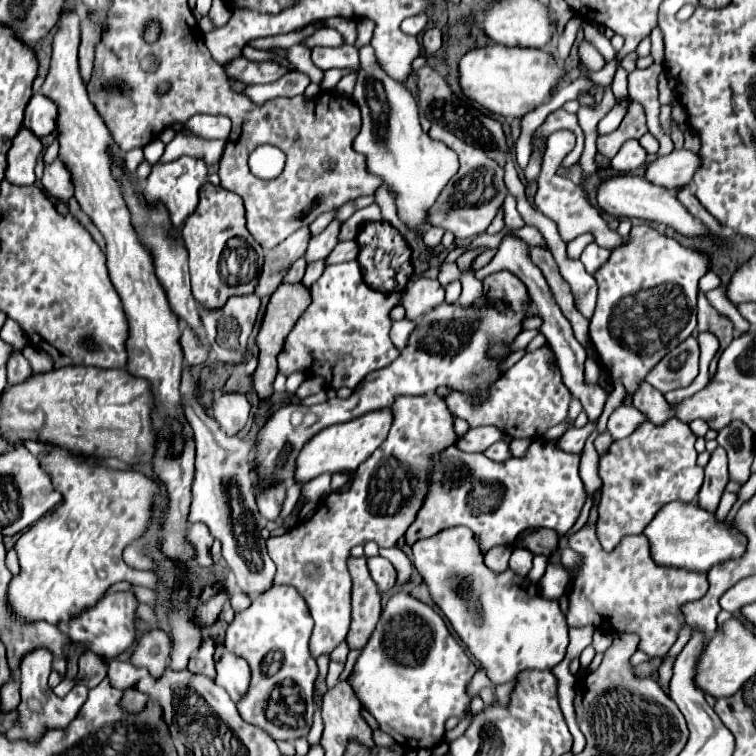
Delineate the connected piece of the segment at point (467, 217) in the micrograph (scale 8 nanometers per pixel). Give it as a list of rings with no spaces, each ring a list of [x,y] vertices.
[[[432,124],[428,134],[430,134],[430,138],[440,140],[446,146],[450,146],[460,158],[460,170],[454,176],[454,182],[450,182],[442,190],[438,202],[430,210],[428,220],[432,226],[442,226],[444,230],[454,232],[456,240],[458,238],[474,238],[490,226],[492,218],[496,216],[498,208],[504,202],[504,196],[506,196],[506,186],[502,180],[504,170],[498,166],[498,162],[494,162],[492,158],[486,158],[486,152],[478,150],[478,146],[470,146],[470,144],[462,142],[456,134],[450,134],[446,128],[442,128],[438,124]]]

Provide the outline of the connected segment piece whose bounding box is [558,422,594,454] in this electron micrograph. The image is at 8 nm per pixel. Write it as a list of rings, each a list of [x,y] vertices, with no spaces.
[[[588,422],[584,428],[570,428],[570,430],[566,430],[560,436],[560,440],[558,440],[558,448],[566,450],[568,454],[580,454],[582,448],[584,448],[584,442],[590,436],[592,430],[594,430],[592,422]]]

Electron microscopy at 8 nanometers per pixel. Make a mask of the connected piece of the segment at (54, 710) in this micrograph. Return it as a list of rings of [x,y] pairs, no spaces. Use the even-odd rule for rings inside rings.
[[[34,650],[34,654],[26,654],[26,658],[22,658],[22,666],[20,666],[22,702],[18,706],[18,718],[16,718],[14,726],[6,732],[8,740],[28,738],[30,742],[34,742],[48,728],[66,728],[72,722],[72,718],[76,718],[82,704],[86,702],[86,696],[88,696],[86,684],[75,685],[64,698],[58,698],[52,692],[52,688],[48,686],[48,674],[52,670],[50,664],[52,664],[52,658],[50,658],[48,650]]]

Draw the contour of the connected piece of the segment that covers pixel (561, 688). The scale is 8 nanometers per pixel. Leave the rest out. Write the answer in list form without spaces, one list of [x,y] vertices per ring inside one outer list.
[[[560,662],[552,672],[556,674],[558,678],[558,700],[560,700],[560,708],[564,712],[564,718],[566,718],[566,724],[568,724],[568,730],[574,738],[574,744],[572,744],[572,754],[578,754],[584,750],[584,736],[580,734],[580,728],[576,724],[576,714],[574,714],[574,684],[576,684],[576,678],[568,672],[568,666],[566,662]]]

